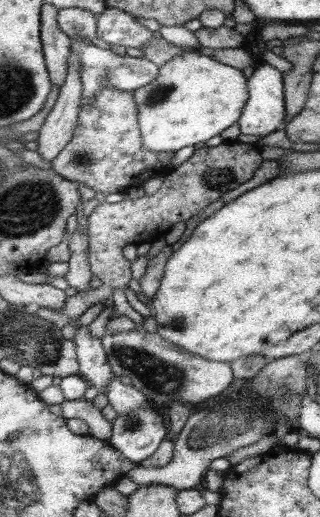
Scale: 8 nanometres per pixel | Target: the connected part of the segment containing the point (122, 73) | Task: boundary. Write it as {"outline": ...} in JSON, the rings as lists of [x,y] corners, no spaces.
{"outline":[[[71,41],[71,55],[79,59],[79,81],[81,81],[81,101],[79,101],[79,111],[87,109],[93,105],[97,93],[105,89],[117,89],[117,91],[135,91],[137,87],[143,87],[151,83],[159,75],[159,67],[151,63],[149,59],[139,59],[139,57],[129,57],[129,55],[115,55],[111,49],[97,47],[93,43],[79,43]]]}

